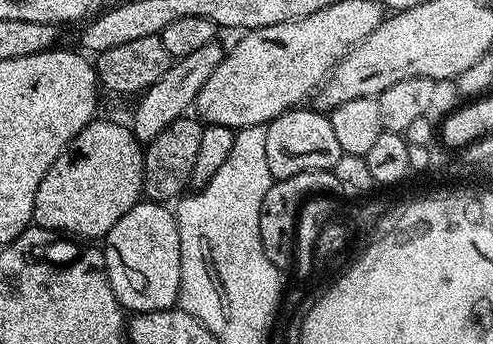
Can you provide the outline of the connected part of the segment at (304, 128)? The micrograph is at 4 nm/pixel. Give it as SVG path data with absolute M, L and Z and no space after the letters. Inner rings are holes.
M306 108L288 109L266 126L264 152L268 155L268 171L271 178L283 181L301 173L330 171L333 170L336 159L342 157L342 148L332 131L329 116L317 108L314 108L315 110Z

